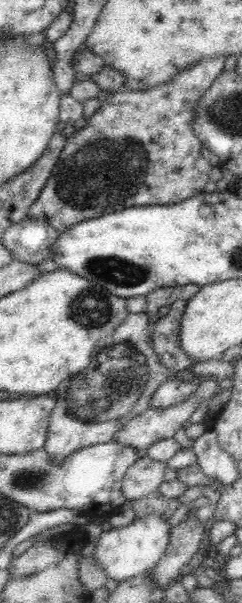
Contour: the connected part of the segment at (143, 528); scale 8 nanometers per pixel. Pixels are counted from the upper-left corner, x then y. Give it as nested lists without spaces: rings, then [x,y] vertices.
[[[146,515],[136,518],[132,523],[121,529],[113,528],[103,532],[95,541],[95,549],[91,555],[96,565],[101,568],[109,579],[122,582],[152,570],[165,555],[170,539],[169,522],[161,516]]]

